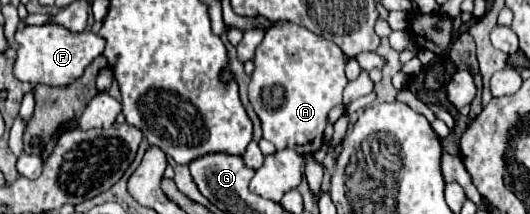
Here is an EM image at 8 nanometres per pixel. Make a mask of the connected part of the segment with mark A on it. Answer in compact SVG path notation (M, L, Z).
M286 22L286 24L274 24L266 30L262 44L256 48L254 64L256 70L248 86L248 96L250 104L254 106L254 112L262 122L264 138L272 142L276 150L294 146L294 150L302 156L320 150L324 140L324 128L328 124L328 112L342 102L342 90L348 84L344 76L344 64L346 64L344 52L332 40L316 36L314 32L298 24Z

